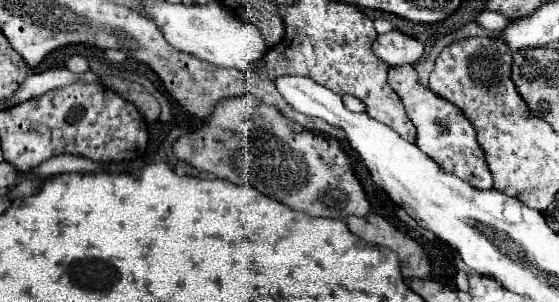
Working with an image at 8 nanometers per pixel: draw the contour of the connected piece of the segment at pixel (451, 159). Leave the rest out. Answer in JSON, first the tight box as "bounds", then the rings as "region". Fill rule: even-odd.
{"bounds":[388,64,492,190],"region":[[[410,64],[390,68],[388,70],[388,84],[402,98],[402,102],[406,106],[406,114],[418,130],[416,146],[424,154],[428,154],[440,168],[470,182],[474,188],[478,188],[478,190],[492,188],[492,174],[490,174],[488,164],[484,160],[484,152],[482,152],[480,144],[476,142],[474,128],[458,108],[454,104],[442,100],[440,96],[436,96],[430,88],[424,88],[418,82],[414,66],[410,66]]]}

